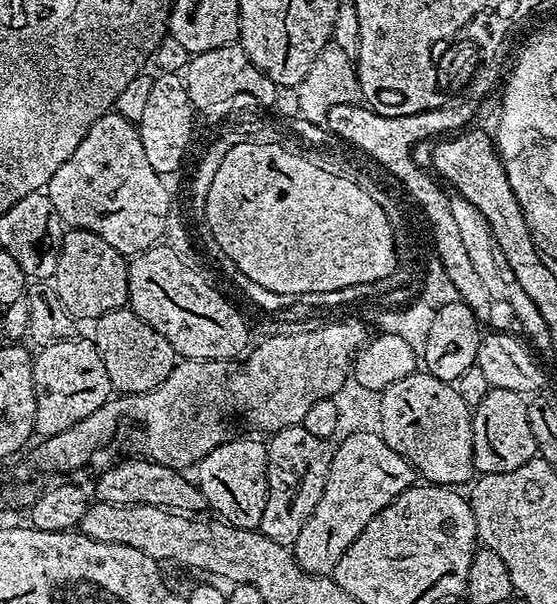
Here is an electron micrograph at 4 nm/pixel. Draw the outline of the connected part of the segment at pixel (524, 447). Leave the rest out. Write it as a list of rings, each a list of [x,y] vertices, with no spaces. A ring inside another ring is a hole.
[[[490,388],[472,416],[473,468],[478,475],[511,472],[538,457],[535,436],[531,436],[527,420],[527,402],[519,392]]]

